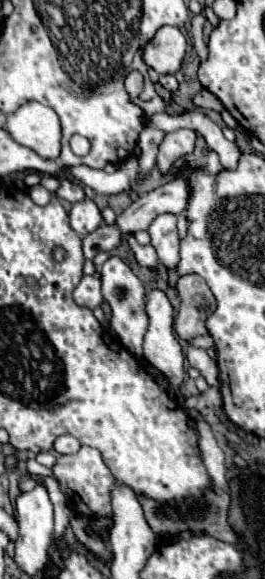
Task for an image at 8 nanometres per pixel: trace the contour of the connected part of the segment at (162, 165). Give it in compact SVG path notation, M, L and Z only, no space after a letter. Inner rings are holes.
M178 129L174 133L168 133L160 143L160 153L156 159L158 173L168 175L178 159L194 151L194 141L196 141L196 133L192 129Z

